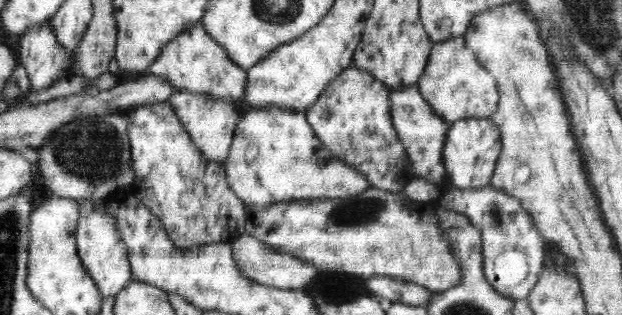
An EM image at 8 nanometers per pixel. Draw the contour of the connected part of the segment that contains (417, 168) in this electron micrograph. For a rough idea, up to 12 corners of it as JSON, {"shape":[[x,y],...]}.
{"shape":[[414,85],[389,95],[392,125],[415,176],[446,182],[450,123]]}

